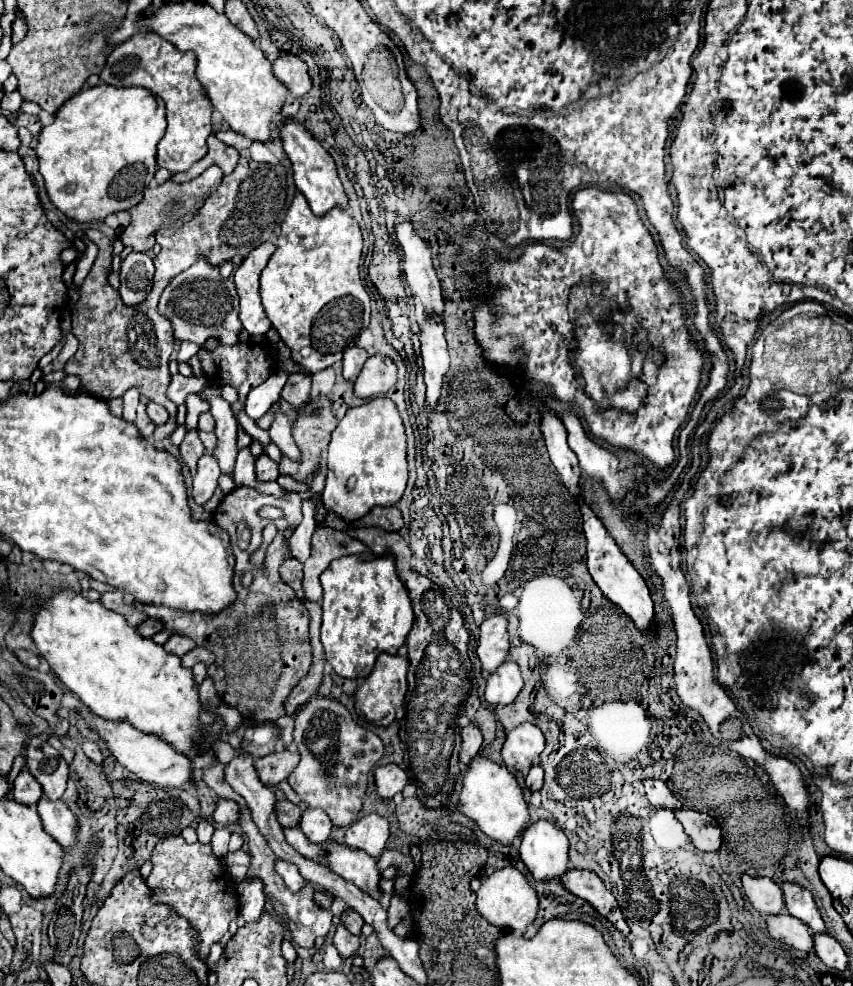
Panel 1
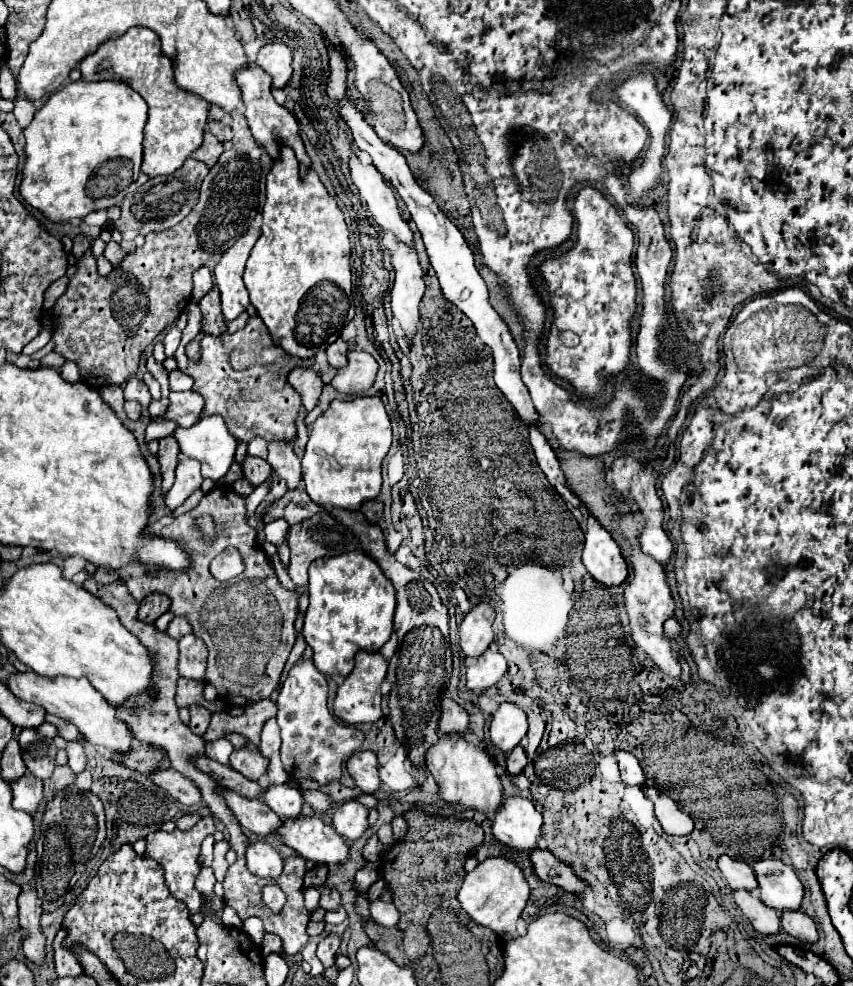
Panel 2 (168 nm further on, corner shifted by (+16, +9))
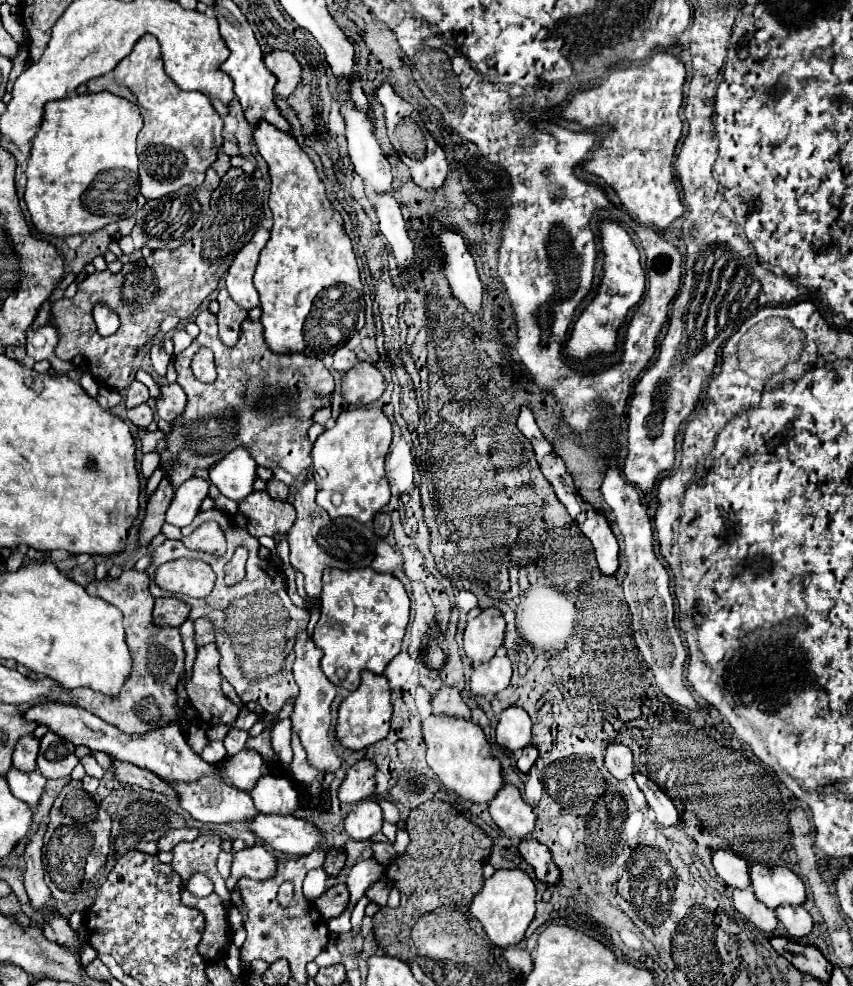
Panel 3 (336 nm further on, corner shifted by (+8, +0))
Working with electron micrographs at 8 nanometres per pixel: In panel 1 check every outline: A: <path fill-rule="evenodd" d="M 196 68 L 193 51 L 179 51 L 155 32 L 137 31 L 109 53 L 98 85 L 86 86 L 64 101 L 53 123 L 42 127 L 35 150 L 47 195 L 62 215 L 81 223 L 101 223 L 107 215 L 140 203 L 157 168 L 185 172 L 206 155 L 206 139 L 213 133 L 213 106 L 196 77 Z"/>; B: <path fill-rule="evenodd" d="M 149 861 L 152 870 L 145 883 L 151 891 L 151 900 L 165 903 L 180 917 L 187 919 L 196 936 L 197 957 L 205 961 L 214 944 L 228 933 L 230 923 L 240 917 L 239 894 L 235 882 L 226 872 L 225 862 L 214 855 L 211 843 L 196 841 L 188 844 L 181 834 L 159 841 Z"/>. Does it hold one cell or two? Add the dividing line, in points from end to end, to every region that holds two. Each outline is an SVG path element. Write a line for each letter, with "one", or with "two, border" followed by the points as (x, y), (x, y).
A: two, border (101, 82), (114, 86), (141, 86), (163, 101), (166, 127), (156, 145), (157, 167)
B: one

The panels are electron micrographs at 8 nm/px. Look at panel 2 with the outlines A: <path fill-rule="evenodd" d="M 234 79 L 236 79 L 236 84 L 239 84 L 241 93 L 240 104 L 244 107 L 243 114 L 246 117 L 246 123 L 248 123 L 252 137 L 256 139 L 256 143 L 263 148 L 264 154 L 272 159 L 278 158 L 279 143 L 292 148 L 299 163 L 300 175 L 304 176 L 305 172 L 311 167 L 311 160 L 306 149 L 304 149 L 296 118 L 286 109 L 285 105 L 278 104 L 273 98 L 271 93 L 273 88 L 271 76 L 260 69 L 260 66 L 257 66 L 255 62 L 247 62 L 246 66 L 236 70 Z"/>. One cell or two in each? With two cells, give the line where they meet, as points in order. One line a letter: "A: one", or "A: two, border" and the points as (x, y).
A: one

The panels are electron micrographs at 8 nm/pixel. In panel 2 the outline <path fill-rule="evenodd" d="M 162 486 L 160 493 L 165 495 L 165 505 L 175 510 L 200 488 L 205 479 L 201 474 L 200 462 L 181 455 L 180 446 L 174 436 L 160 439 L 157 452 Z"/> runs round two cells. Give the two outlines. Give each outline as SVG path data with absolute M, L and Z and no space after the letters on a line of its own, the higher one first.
M174 436L160 439L157 457L162 475L162 486L160 486L160 493L162 495L166 495L167 490L174 485L175 470L180 456L180 446Z
M181 455L175 470L174 485L167 490L165 495L167 508L173 511L184 504L188 496L196 492L204 480L200 462Z

